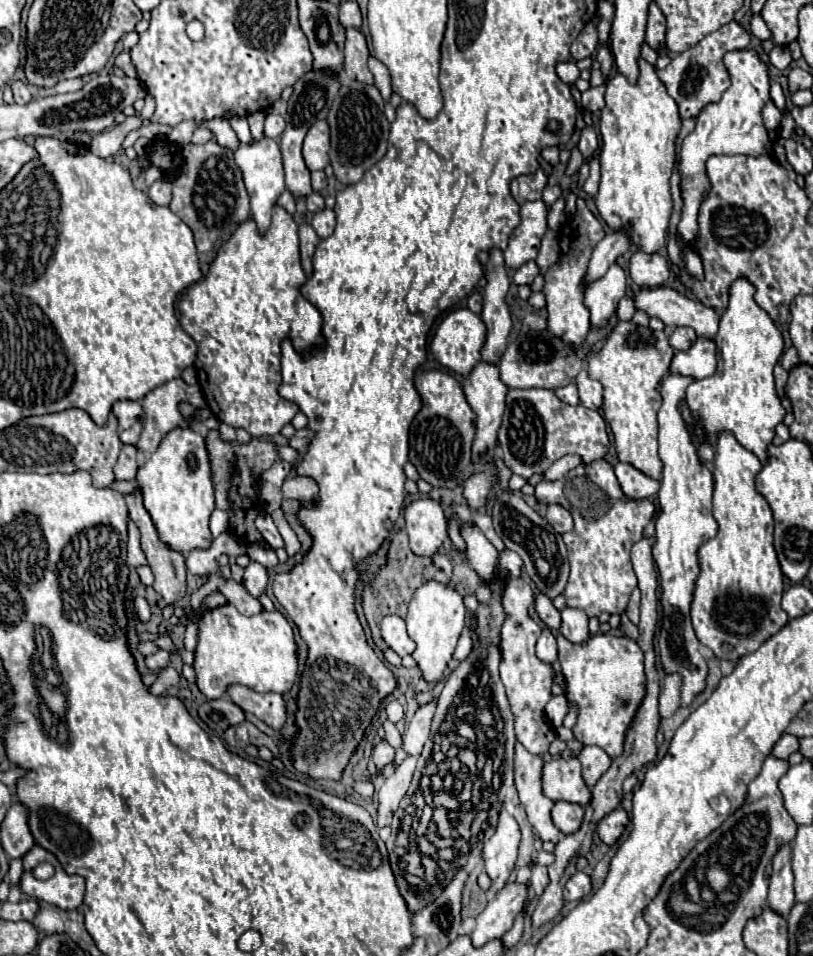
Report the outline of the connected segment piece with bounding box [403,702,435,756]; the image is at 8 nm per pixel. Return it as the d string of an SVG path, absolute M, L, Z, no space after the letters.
M435 702L425 704L423 708L419 708L413 716L413 720L409 722L405 736L403 736L403 750L409 756L419 756L423 750L425 740L429 738L429 728L431 728L431 718L433 718L433 710L435 710Z

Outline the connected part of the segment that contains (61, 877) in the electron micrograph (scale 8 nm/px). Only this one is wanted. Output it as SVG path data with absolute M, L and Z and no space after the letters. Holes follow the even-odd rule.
M33 846L29 854L23 858L23 876L19 880L21 890L37 900L53 904L61 910L75 910L83 902L85 894L85 880L81 876L69 876L61 870L61 864L53 854L41 850L41 846ZM41 862L49 862L55 868L55 874L49 880L37 880L33 876L33 868Z

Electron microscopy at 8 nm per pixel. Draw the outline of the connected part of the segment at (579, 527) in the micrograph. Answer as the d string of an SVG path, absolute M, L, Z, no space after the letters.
M575 468L565 478L555 482L543 482L535 486L535 500L543 504L559 504L571 512L575 528L563 534L563 542L567 546L569 562L571 562L571 576L567 588L563 592L565 604L569 608L583 610L589 618L599 616L601 612L607 614L623 614L629 602L633 588L637 586L637 576L633 574L633 566L629 562L629 552L635 542L643 538L643 528L649 524L653 516L653 502L651 500L631 500L623 494L617 476L585 476L587 468Z

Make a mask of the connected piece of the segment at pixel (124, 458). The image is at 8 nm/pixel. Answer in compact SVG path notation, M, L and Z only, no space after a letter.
M123 446L119 460L113 468L115 480L135 480L137 474L137 448L135 446Z

